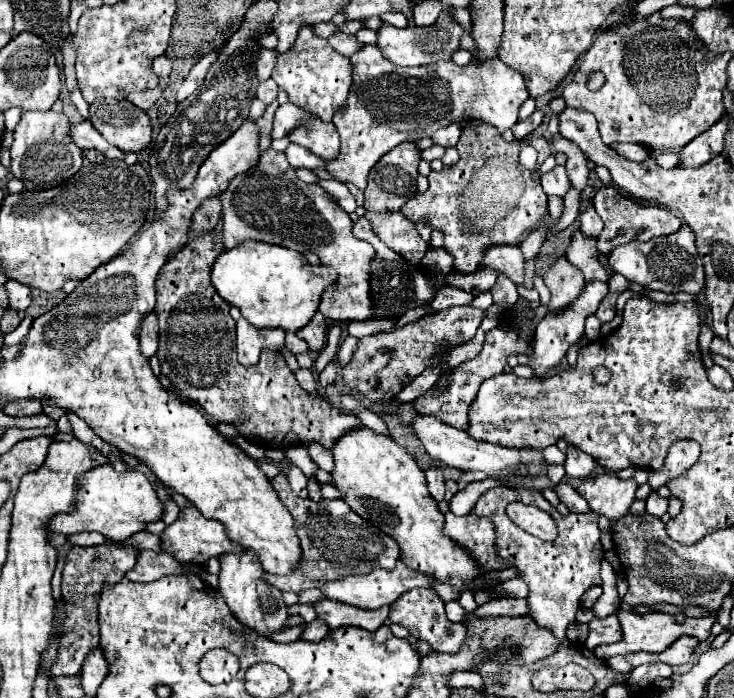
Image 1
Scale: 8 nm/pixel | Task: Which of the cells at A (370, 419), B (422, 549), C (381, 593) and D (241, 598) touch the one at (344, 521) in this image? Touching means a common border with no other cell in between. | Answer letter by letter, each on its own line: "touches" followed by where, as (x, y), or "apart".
A: apart
B: touches (351, 509)
C: touches (360, 573)
D: touches (269, 583)

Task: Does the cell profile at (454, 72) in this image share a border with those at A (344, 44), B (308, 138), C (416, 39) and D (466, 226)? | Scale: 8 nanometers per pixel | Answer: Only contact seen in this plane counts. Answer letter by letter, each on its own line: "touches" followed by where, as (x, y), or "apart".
A: touches (358, 50)
B: touches (339, 140)
C: touches (407, 66)
D: touches (485, 122)

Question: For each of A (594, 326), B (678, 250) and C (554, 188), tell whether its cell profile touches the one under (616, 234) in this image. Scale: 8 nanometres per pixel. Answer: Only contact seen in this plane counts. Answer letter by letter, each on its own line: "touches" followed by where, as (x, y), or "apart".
A: apart
B: touches (645, 241)
C: apart

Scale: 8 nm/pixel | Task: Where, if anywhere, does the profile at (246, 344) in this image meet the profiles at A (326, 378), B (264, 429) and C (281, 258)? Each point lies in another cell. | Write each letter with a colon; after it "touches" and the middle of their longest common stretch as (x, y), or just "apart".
A: apart
B: touches (237, 355)
C: touches (262, 327)

